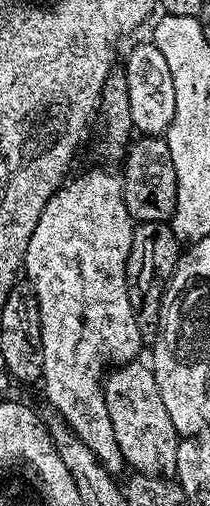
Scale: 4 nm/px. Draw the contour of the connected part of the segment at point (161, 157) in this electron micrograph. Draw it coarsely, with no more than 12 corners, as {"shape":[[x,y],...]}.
{"shape":[[137,137],[123,190],[137,223],[169,223],[175,165],[161,137]]}

